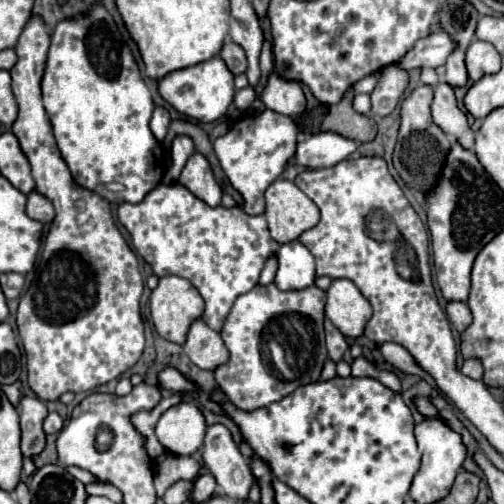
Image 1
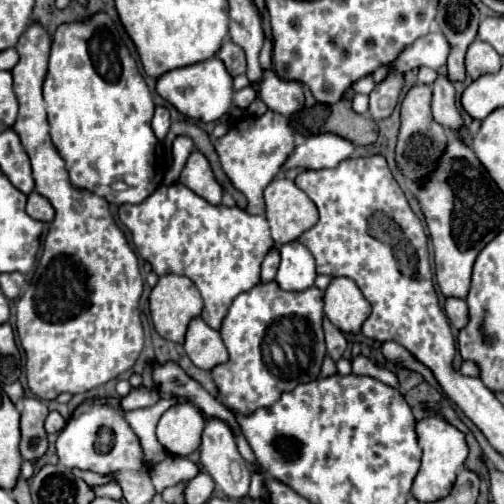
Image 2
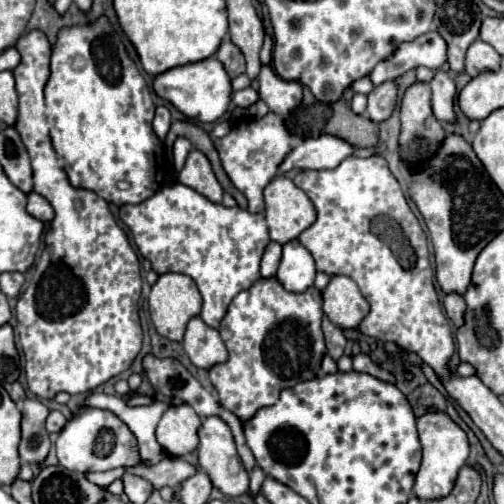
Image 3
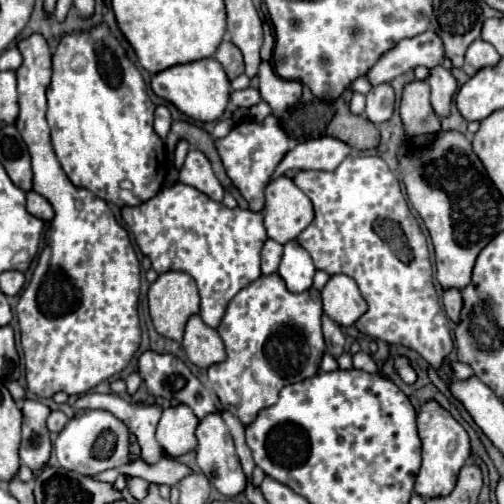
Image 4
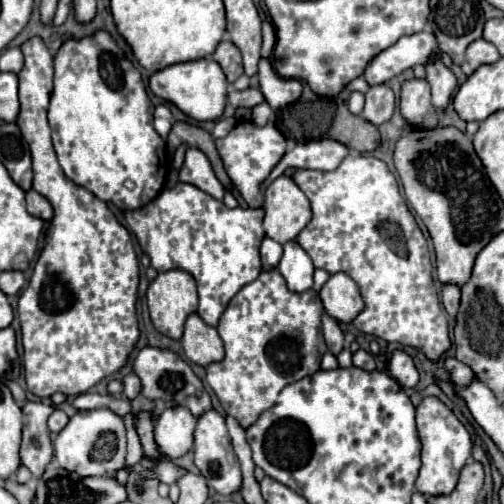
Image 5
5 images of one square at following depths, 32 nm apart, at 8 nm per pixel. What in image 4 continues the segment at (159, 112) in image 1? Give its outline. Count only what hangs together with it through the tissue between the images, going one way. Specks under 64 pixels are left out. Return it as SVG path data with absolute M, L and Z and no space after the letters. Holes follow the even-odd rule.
M158 106L156 108L156 118L154 118L154 130L156 134L164 140L168 130L170 130L170 124L172 124L172 118L170 118L170 110L166 106Z

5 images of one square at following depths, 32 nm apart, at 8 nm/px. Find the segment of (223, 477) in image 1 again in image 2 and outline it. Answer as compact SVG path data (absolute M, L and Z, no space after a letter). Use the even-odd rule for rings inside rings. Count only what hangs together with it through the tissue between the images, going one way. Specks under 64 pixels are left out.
M214 418L210 422L206 422L206 428L202 432L202 446L200 446L200 462L202 462L202 468L214 478L216 486L228 496L228 498L234 498L234 500L240 500L248 494L248 486L250 486L250 476L252 476L252 468L250 464L240 456L238 448L236 448L236 442L234 442L234 436L230 432L230 428Z

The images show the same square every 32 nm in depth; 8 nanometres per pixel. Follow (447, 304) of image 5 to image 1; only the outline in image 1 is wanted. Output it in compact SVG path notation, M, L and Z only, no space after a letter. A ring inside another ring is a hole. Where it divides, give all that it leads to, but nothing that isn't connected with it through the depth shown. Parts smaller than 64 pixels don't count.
M448 302L446 314L448 314L448 320L452 322L452 326L454 326L458 332L464 332L464 330L470 326L470 322L472 322L470 308L468 308L464 302Z

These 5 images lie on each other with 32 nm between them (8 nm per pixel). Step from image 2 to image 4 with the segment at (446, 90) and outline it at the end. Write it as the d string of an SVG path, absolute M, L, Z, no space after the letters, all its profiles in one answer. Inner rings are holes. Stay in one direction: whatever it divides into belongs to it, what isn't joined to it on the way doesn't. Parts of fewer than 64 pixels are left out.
M436 66L430 70L430 78L428 84L432 88L432 108L436 112L436 116L448 116L450 114L450 104L452 98L458 90L458 84L454 80L454 76L450 74L450 70Z

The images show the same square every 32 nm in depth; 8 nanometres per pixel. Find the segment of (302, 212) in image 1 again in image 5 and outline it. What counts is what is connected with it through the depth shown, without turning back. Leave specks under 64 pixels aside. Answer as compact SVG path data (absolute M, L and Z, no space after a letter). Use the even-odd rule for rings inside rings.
M288 176L276 178L266 188L264 214L266 234L280 244L294 240L312 218L310 200Z

